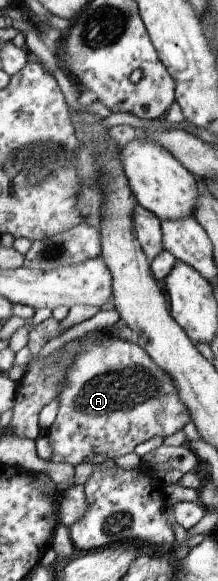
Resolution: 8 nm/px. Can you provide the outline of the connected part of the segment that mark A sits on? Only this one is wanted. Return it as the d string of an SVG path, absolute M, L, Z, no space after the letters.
M89 334L81 340L81 352L71 358L65 382L59 388L55 400L59 402L59 413L48 428L49 444L53 450L50 462L63 462L74 467L84 462L89 463L91 455L95 454L117 459L155 436L167 438L183 430L191 421L187 404L183 404L183 400L179 398L171 376L161 370L136 343L115 340L111 336Z

